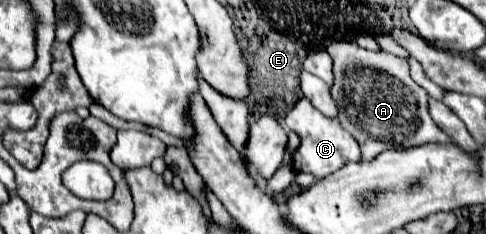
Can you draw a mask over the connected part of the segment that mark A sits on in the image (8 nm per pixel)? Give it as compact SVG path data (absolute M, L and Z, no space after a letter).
M333 42L327 52L333 58L335 84L331 94L339 104L339 122L359 142L363 160L373 160L387 148L401 150L429 142L449 144L449 136L429 116L427 92L413 82L407 60L389 52L375 54L351 42Z

